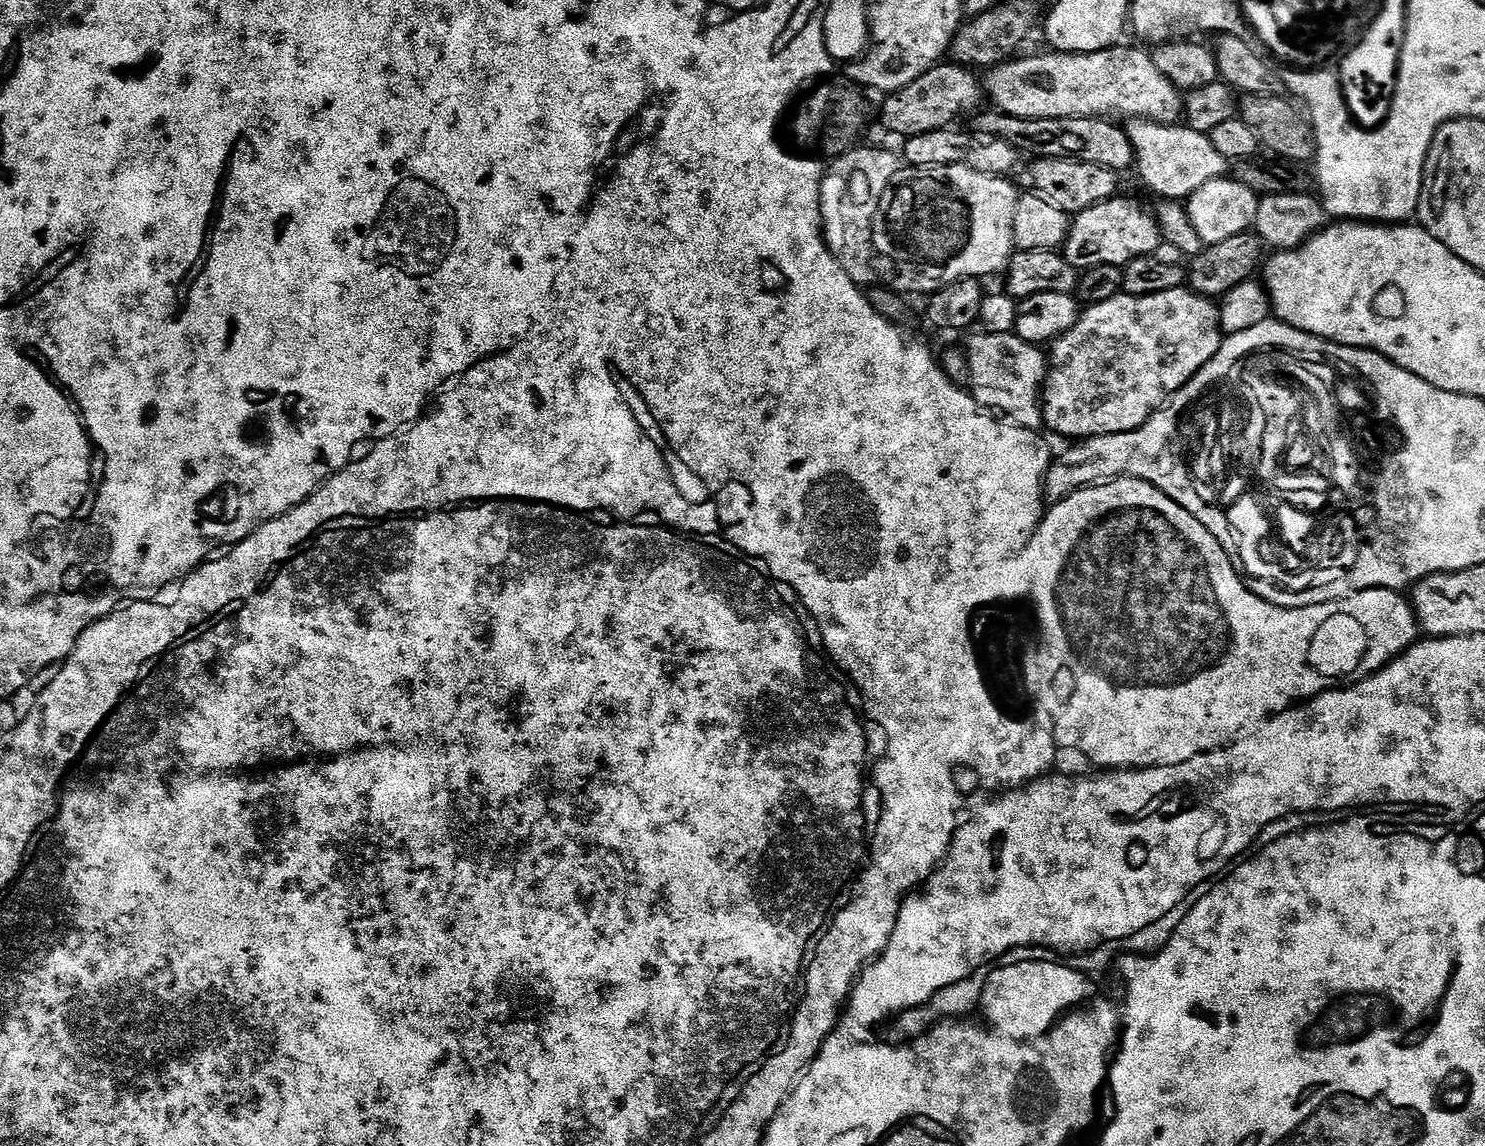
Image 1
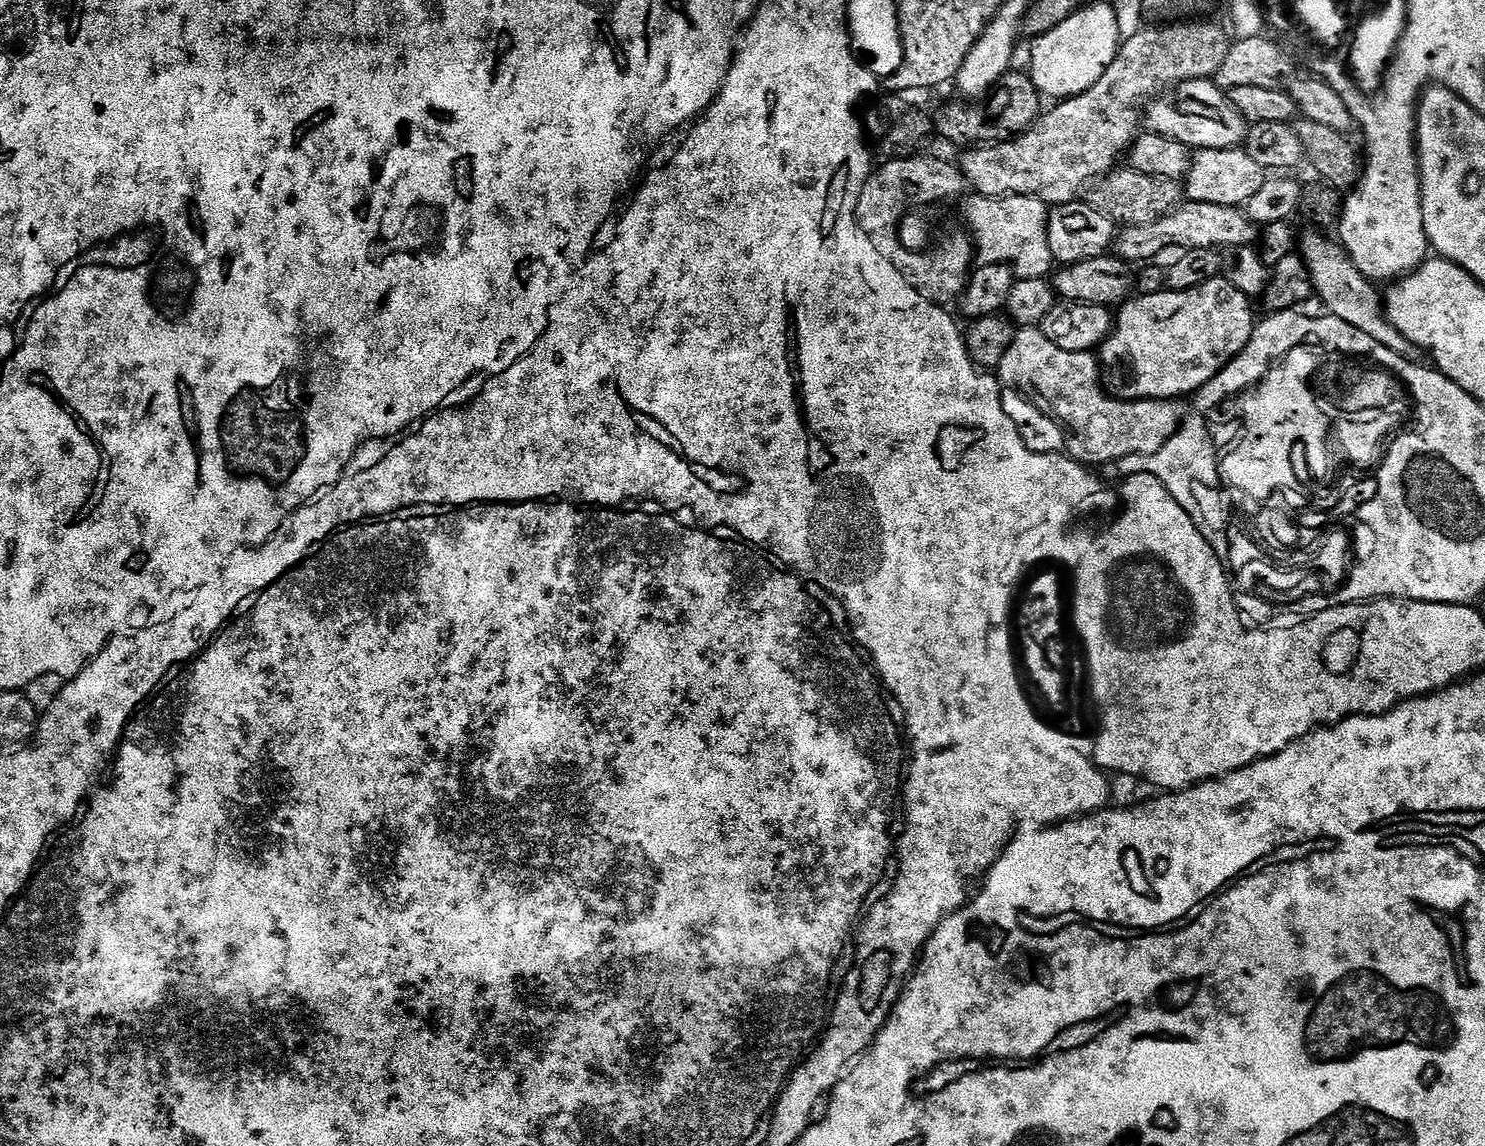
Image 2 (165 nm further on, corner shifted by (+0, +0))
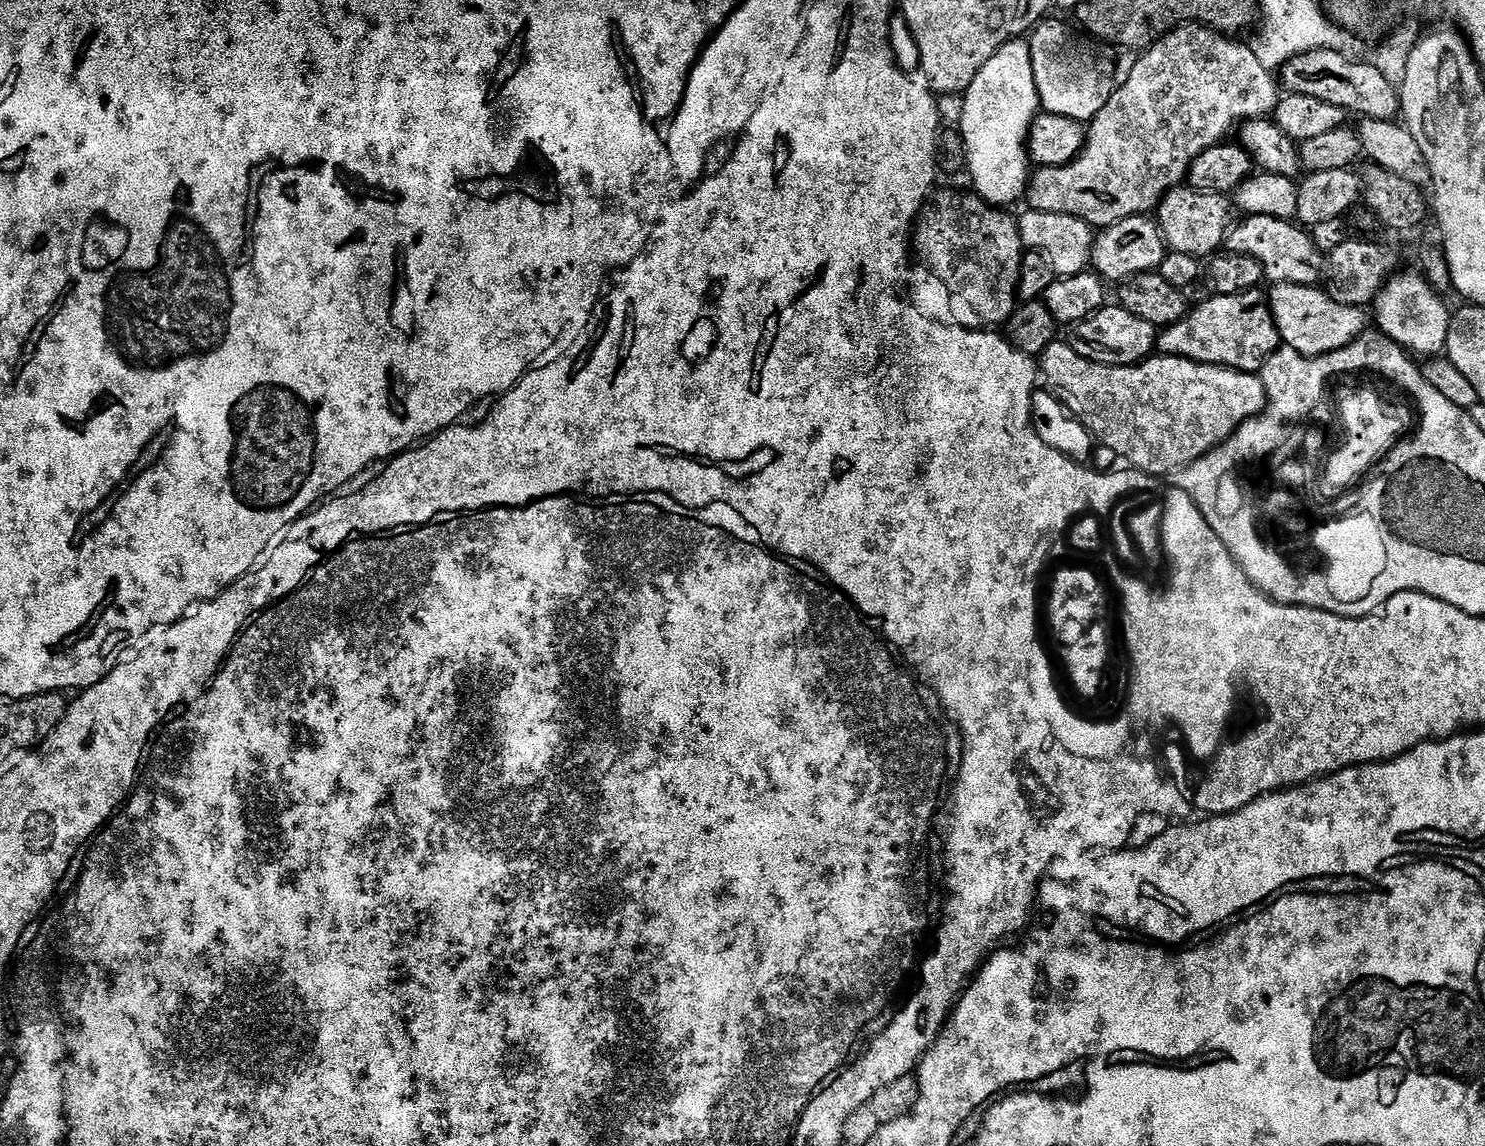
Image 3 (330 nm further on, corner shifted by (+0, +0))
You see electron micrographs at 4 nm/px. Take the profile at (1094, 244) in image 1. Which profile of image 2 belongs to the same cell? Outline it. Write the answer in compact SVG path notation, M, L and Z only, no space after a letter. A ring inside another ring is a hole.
M1188 202L1172 212L1171 215L1164 216L1163 219L1154 224L1137 224L1125 227L1119 233L1114 248L1119 259L1129 262L1137 262L1136 260L1152 262L1168 246L1182 246L1189 250L1197 248L1227 250L1230 248L1246 248L1255 245L1257 240L1258 226L1248 217L1248 213L1243 207L1231 208L1217 204Z

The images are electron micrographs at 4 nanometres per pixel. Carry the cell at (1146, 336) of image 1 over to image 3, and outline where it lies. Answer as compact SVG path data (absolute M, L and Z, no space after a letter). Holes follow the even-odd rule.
M1253 290L1241 292L1238 296L1212 294L1209 297L1197 308L1195 305L1179 322L1159 333L1159 351L1166 356L1181 356L1199 364L1259 373L1265 360L1282 344L1265 293Z

